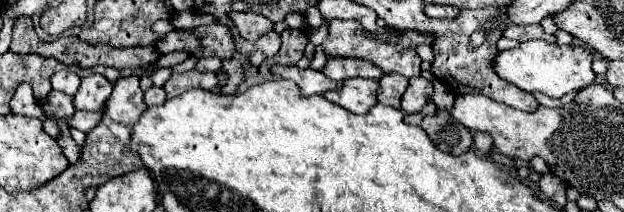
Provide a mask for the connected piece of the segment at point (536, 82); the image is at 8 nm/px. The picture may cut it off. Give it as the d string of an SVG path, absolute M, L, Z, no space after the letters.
M531 40L519 44L513 50L499 52L495 60L495 72L525 92L541 92L551 98L561 98L569 92L583 90L595 82L595 72L591 68L591 62L593 54L585 46L579 44L559 46L559 44L547 44L543 40Z

